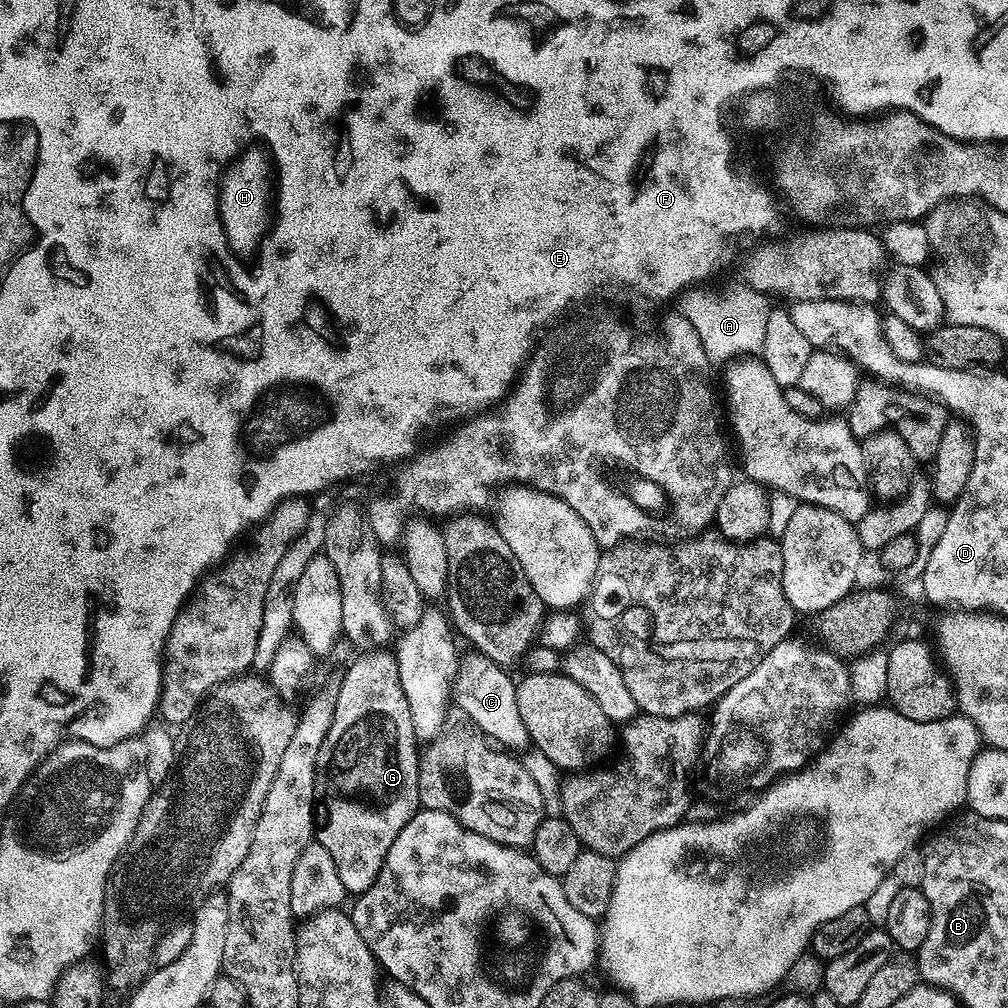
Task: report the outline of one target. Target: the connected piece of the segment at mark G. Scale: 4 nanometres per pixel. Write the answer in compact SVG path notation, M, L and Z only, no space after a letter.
M368 650L353 662L344 676L344 682L336 691L336 705L334 706L334 722L330 722L330 730L326 730L326 742L322 742L322 750L318 750L318 762L316 763L316 810L314 813L314 840L326 848L327 853L334 858L338 876L348 894L359 894L370 890L378 878L378 874L384 865L386 854L390 846L394 846L394 838L410 822L410 818L421 807L420 791L420 752L418 741L414 734L414 722L410 718L410 706L406 706L406 694L402 694L402 682L398 678L398 662L395 655L388 650Z

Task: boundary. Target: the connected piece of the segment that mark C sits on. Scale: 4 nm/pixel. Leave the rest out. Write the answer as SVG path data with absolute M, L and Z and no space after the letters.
M470 652L465 659L459 661L457 677L453 680L452 700L455 707L469 714L475 725L484 735L501 747L516 750L525 749L529 745L528 731L522 724L518 713L518 702L515 679L511 679L501 665L477 652Z

